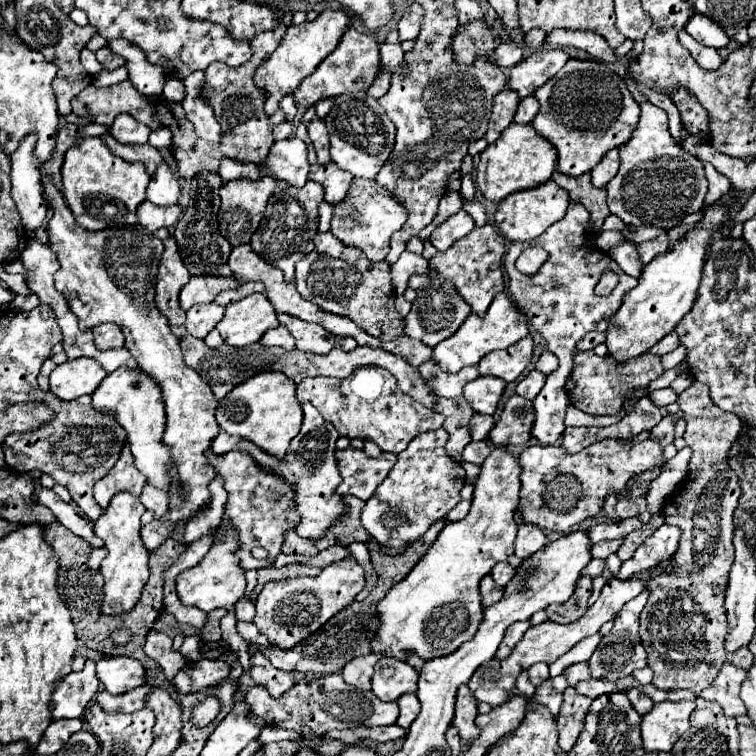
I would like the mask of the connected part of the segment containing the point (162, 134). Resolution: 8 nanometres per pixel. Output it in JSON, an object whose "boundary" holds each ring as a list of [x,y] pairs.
{"boundary":[[[161,128],[161,130],[153,130],[151,136],[149,136],[149,144],[155,146],[155,148],[167,148],[171,144],[171,132]]]}

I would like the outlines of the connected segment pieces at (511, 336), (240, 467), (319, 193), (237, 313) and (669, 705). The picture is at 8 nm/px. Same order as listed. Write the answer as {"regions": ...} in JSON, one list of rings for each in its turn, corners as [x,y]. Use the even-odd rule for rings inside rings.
{"regions":[[[[499,292],[497,298],[493,298],[485,316],[471,314],[467,318],[467,322],[451,338],[439,342],[433,348],[433,360],[447,372],[459,372],[463,366],[477,364],[485,354],[493,352],[493,350],[509,348],[511,344],[515,344],[517,340],[521,340],[527,334],[529,334],[527,318],[515,308],[515,304],[507,298],[505,292]]],[[[231,450],[225,456],[209,456],[215,470],[225,478],[225,490],[229,492],[229,500],[225,506],[225,514],[229,516],[231,524],[241,534],[241,550],[239,558],[243,562],[245,570],[259,570],[273,564],[275,556],[281,552],[281,544],[285,540],[285,532],[295,528],[301,522],[301,516],[293,510],[295,508],[295,490],[291,484],[283,480],[283,476],[277,476],[265,468],[241,450]],[[255,546],[261,546],[267,550],[267,558],[255,558],[251,550]]],[[[307,182],[303,188],[287,188],[283,192],[275,192],[269,198],[263,222],[259,230],[251,238],[251,248],[271,266],[279,266],[285,272],[287,280],[293,280],[295,264],[313,250],[313,238],[319,226],[317,206],[323,200],[323,186],[317,182]]],[[[251,294],[225,308],[225,316],[217,324],[217,330],[225,344],[249,346],[259,342],[261,336],[275,326],[279,326],[279,322],[267,296]]],[[[659,702],[643,716],[641,736],[647,752],[667,752],[689,730],[689,716],[695,702]]]]}

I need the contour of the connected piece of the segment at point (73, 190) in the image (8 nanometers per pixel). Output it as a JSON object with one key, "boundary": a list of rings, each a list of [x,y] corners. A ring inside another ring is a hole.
{"boundary":[[[83,138],[65,154],[61,168],[65,202],[71,208],[79,226],[87,230],[103,230],[103,220],[111,224],[135,224],[137,206],[145,200],[149,174],[141,162],[131,164],[113,156],[101,138]]]}

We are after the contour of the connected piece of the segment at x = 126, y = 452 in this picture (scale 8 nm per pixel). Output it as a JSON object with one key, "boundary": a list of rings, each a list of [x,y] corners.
{"boundary":[[[125,446],[117,464],[109,470],[107,476],[103,476],[95,484],[95,500],[101,506],[101,510],[105,510],[109,506],[111,498],[119,492],[129,492],[129,494],[139,496],[145,482],[147,480],[143,478],[143,474],[133,464],[133,454],[131,454],[129,446]]]}

